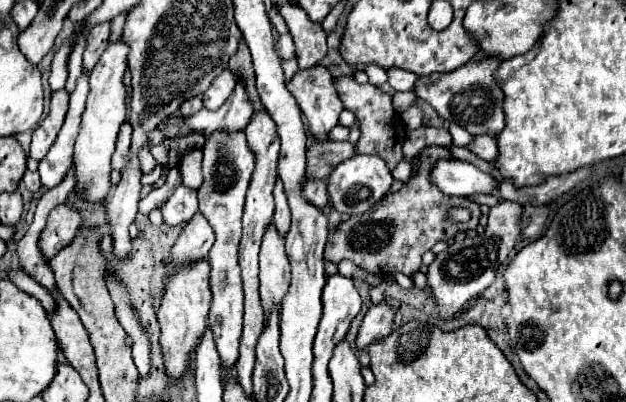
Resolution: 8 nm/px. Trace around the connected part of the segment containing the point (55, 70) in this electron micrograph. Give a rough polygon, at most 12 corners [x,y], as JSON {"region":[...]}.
{"region":[[71,37],[65,39],[51,63],[49,85],[53,91],[65,87],[67,69],[65,59],[71,45]]}

